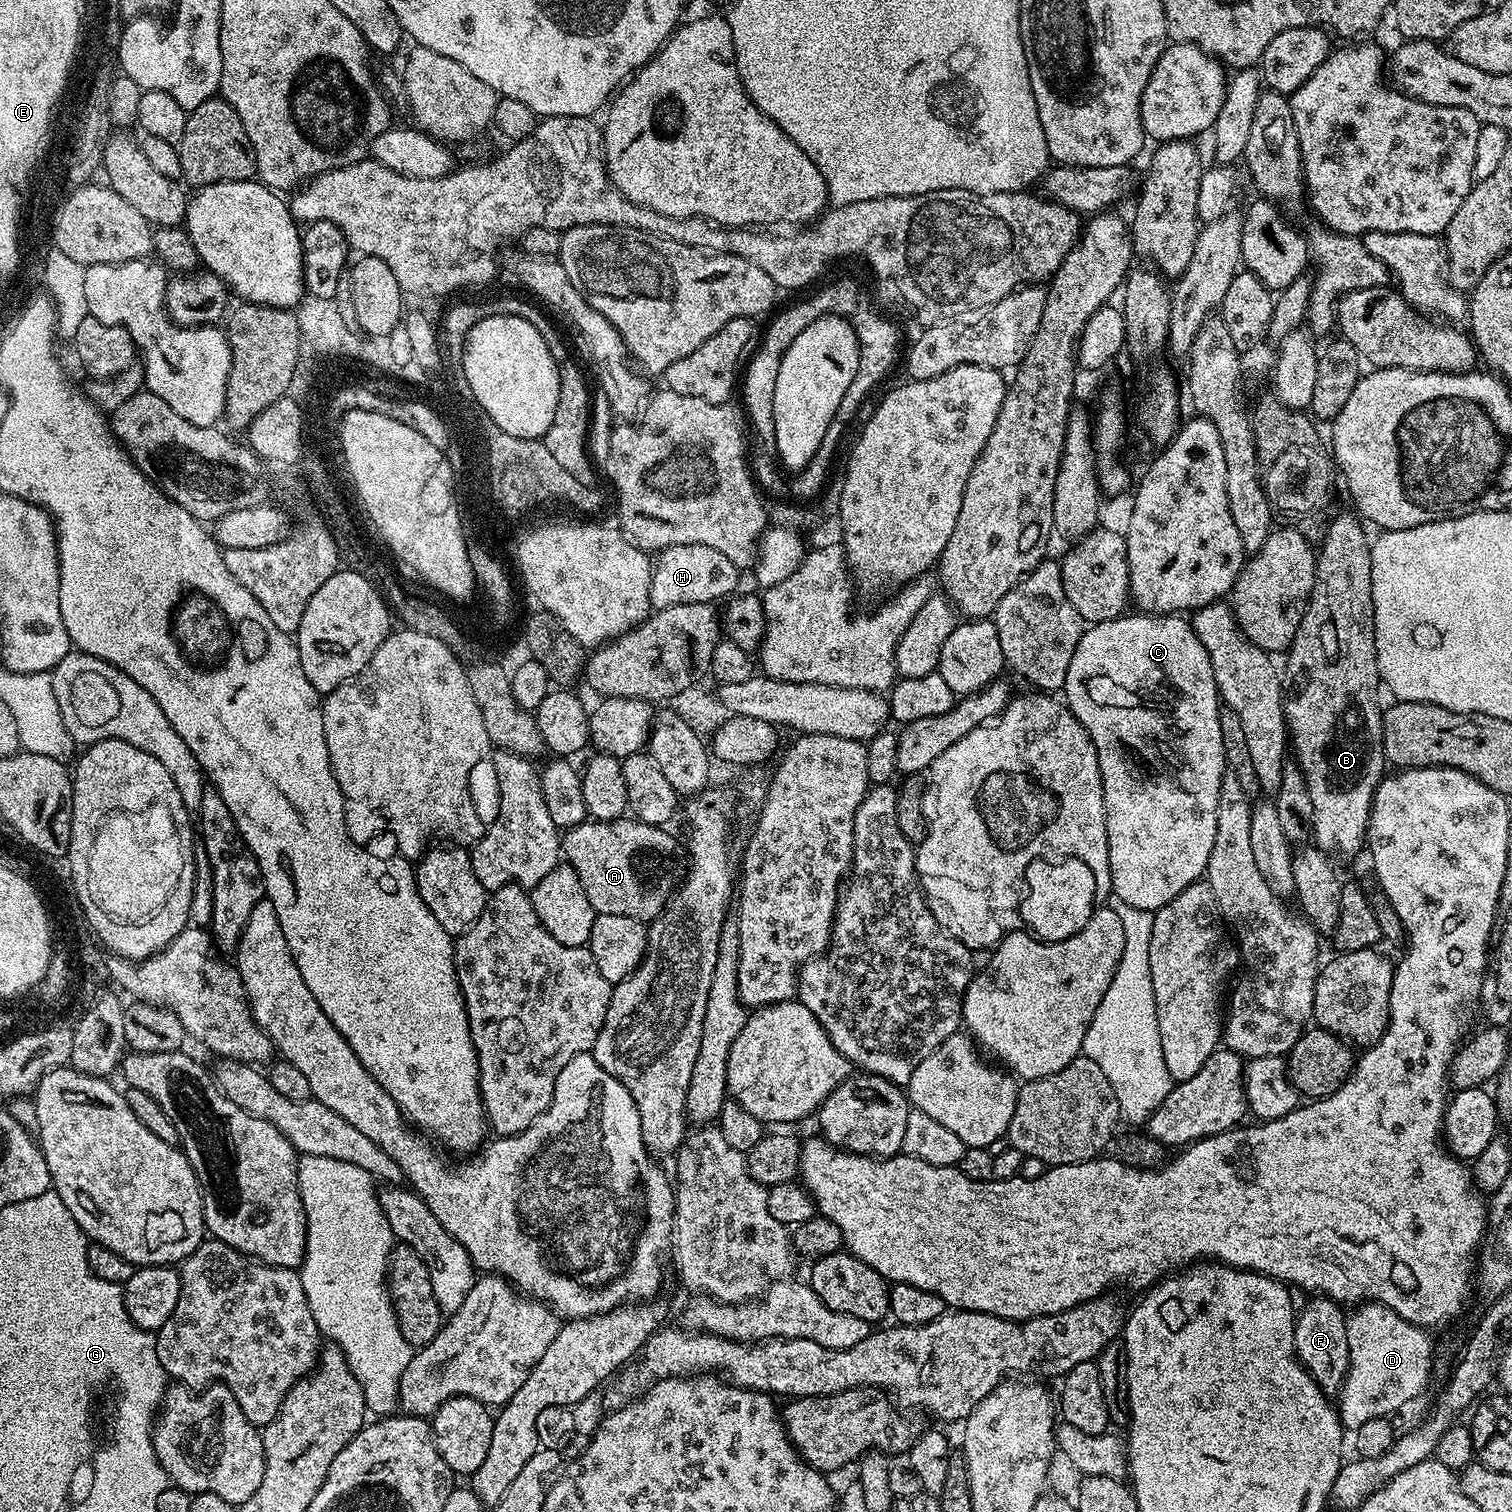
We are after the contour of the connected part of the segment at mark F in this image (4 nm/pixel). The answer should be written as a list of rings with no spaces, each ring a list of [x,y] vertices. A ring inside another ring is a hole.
[[[1319,1294],[1308,1298],[1304,1309],[1296,1312],[1294,1326],[1294,1346],[1300,1364],[1314,1378],[1325,1396],[1332,1398],[1344,1386],[1344,1379],[1348,1373],[1348,1343],[1346,1342],[1346,1312],[1336,1301],[1328,1296]]]

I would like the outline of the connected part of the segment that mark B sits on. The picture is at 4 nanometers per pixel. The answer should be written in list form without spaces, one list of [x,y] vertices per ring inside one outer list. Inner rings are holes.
[[[1349,512],[1334,517],[1328,524],[1324,549],[1320,548],[1316,557],[1313,592],[1291,647],[1287,649],[1288,665],[1282,668],[1284,723],[1288,728],[1290,752],[1305,776],[1313,807],[1310,836],[1315,847],[1326,854],[1337,852],[1340,856],[1352,856],[1365,847],[1372,799],[1386,775],[1382,704],[1380,708],[1382,681],[1376,661],[1374,598],[1370,582],[1372,550],[1361,517]]]

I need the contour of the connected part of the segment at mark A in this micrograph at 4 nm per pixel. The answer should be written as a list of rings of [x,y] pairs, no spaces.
[[[635,818],[589,819],[567,829],[562,836],[562,856],[578,874],[586,898],[597,916],[622,914],[626,918],[651,922],[662,911],[660,868],[668,864],[676,840],[663,827],[644,824]]]

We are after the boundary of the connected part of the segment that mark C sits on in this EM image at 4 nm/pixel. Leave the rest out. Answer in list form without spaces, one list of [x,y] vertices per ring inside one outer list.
[[[1125,614],[1117,620],[1107,620],[1101,624],[1085,627],[1082,638],[1078,642],[1078,650],[1074,650],[1074,658],[1070,658],[1070,670],[1066,670],[1062,700],[1072,711],[1074,718],[1078,718],[1080,725],[1090,734],[1098,754],[1098,766],[1104,787],[1106,838],[1108,839],[1113,893],[1118,898],[1122,898],[1122,902],[1127,902],[1130,906],[1138,906],[1138,910],[1146,910],[1154,914],[1159,908],[1166,906],[1174,898],[1178,898],[1178,894],[1182,894],[1186,886],[1197,883],[1208,870],[1210,850],[1214,850],[1214,834],[1218,830],[1218,790],[1226,771],[1222,750],[1222,726],[1220,725],[1222,701],[1216,691],[1214,670],[1210,666],[1210,654],[1206,654],[1206,646],[1202,646],[1202,642],[1198,640],[1198,634],[1183,615],[1135,615]]]

